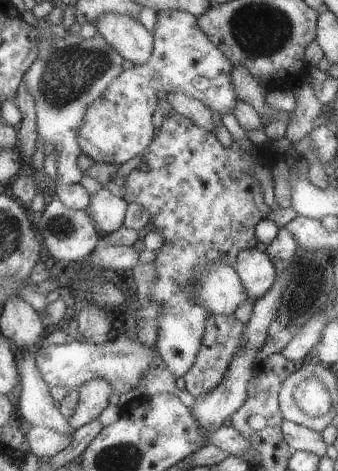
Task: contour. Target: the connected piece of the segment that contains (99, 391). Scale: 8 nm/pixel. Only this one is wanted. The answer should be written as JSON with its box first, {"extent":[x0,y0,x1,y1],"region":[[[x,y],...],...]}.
{"extent":[67,378,114,429],"region":[[[94,378],[73,388],[78,394],[78,403],[67,424],[78,429],[91,421],[97,420],[101,411],[108,406],[108,398],[114,390],[106,380]]]}

